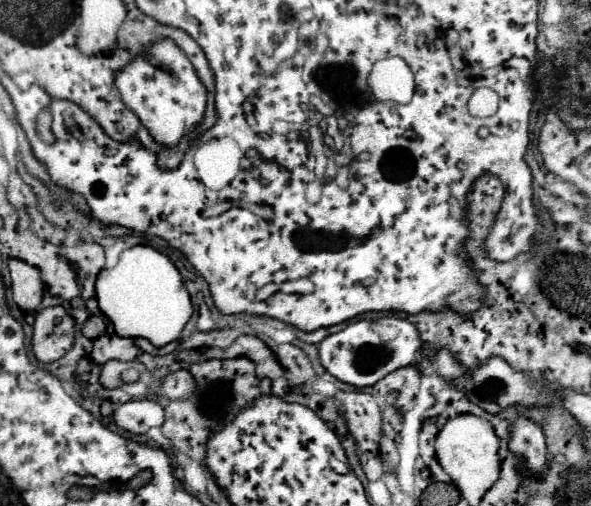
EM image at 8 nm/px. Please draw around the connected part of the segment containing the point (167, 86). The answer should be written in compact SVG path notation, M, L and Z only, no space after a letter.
M158 39L130 65L118 71L116 87L122 95L122 101L138 115L156 143L166 149L176 147L180 139L194 131L204 119L206 87L200 83L188 57L176 47L172 39Z

